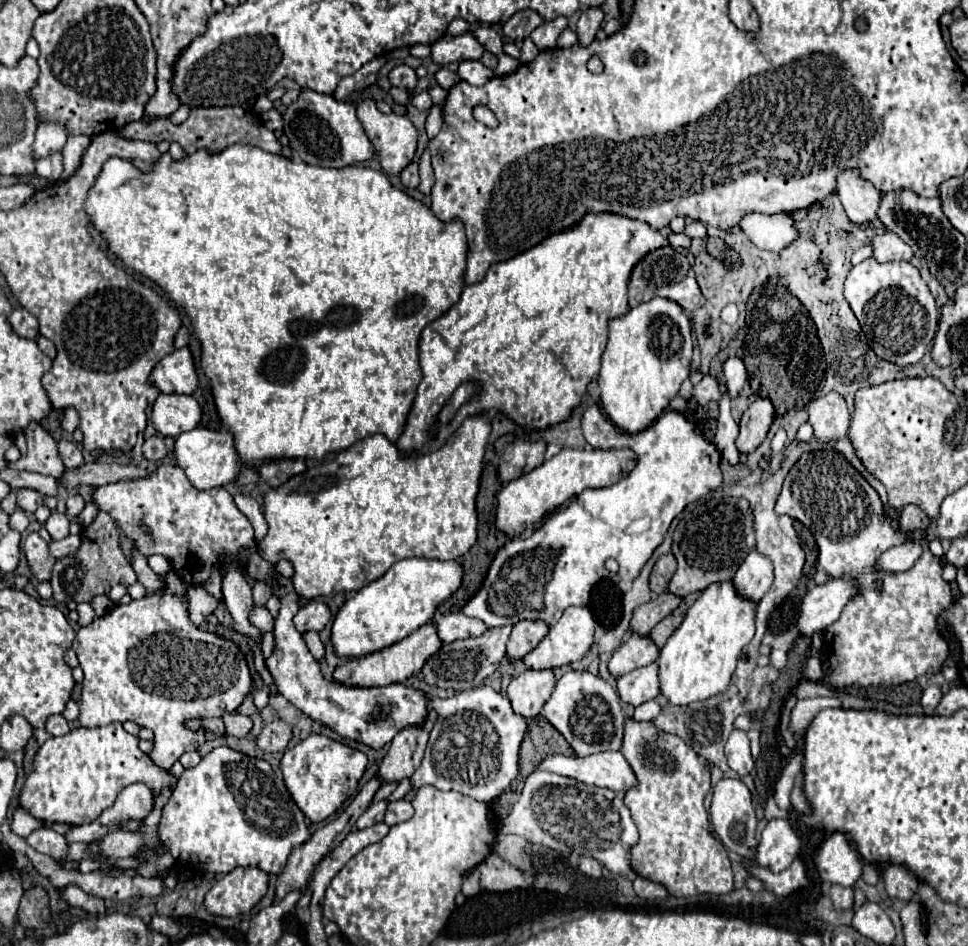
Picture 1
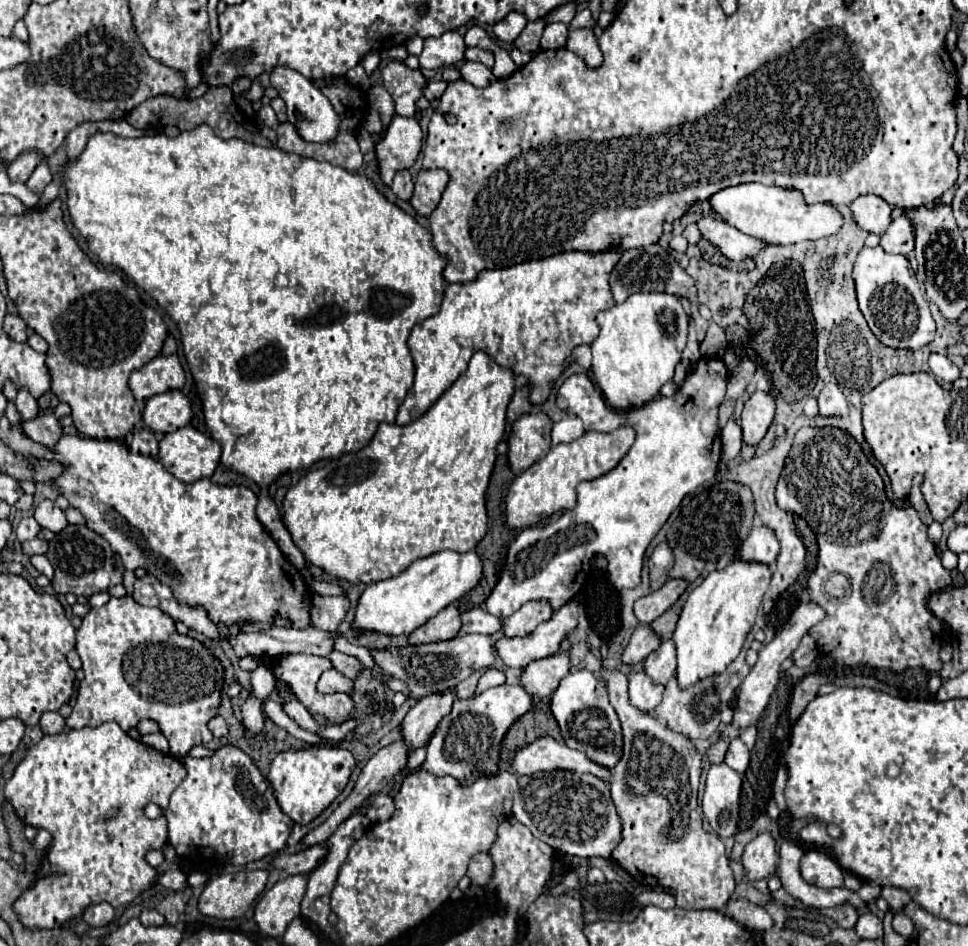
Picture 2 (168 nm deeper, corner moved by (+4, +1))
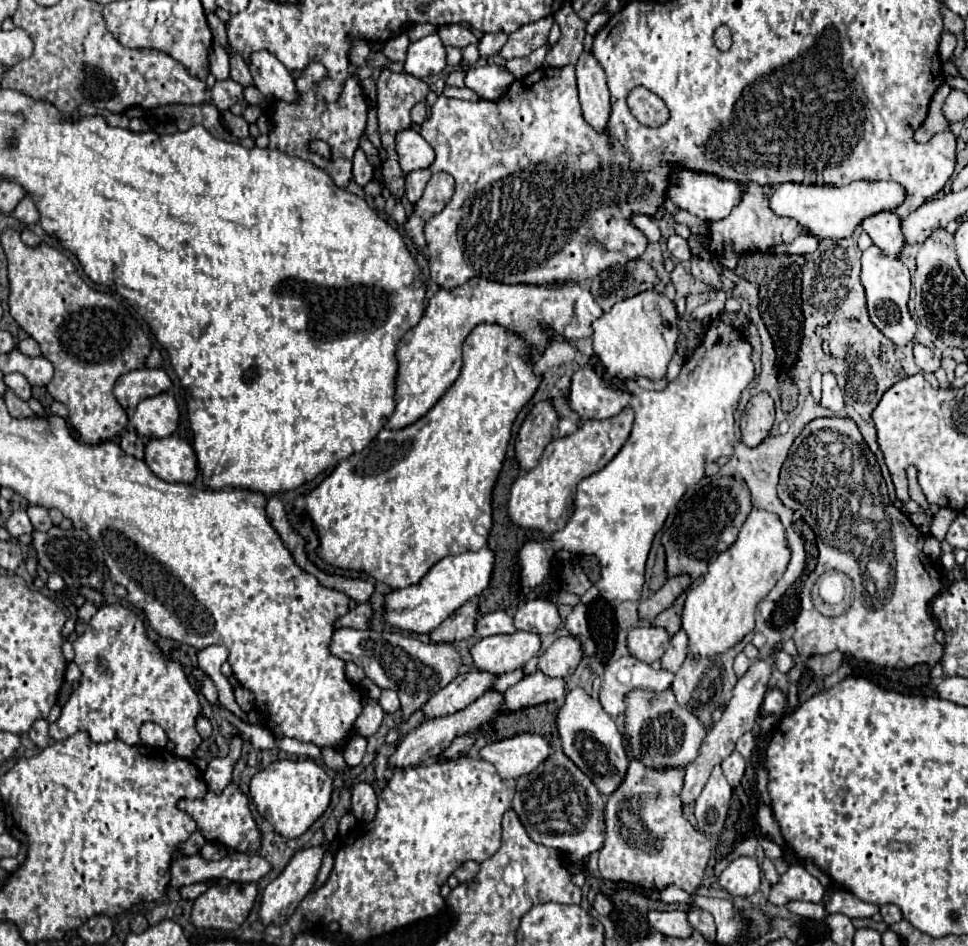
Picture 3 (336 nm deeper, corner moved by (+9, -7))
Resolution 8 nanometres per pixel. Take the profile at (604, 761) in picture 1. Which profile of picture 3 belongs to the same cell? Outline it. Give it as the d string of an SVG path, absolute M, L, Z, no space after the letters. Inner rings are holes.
M522 733L512 739L492 743L480 751L482 759L490 761L502 779L520 779L532 773L552 753L552 743L534 733Z

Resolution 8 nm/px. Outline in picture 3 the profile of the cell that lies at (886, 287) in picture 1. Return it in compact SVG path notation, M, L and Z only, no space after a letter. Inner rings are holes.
M872 245L862 253L860 281L866 291L866 309L868 309L868 317L874 323L874 327L898 347L914 343L918 325L908 311L908 297L910 297L908 267L898 257L890 257L884 251L880 251L876 245Z

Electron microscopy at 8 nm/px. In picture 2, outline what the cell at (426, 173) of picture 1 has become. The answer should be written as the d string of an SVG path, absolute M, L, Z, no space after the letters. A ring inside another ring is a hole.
M433 169L433 171L421 171L415 181L415 193L411 197L411 207L419 213L429 217L437 203L441 201L441 193L445 191L445 185L449 183L449 173L445 169Z

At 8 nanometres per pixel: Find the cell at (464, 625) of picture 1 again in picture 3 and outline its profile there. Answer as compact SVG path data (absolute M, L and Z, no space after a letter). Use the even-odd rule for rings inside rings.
M494 611L486 613L476 619L476 635L478 637L490 637L490 635L502 635L502 633L514 633L512 617L506 611Z

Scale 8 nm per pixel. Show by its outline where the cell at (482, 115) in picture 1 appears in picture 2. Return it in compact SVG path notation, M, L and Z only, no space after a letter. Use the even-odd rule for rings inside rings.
M465 61L463 63L461 77L467 83L475 85L475 87L487 87L487 85L491 85L495 81L493 71L487 65L483 65L483 63L471 63L471 61Z

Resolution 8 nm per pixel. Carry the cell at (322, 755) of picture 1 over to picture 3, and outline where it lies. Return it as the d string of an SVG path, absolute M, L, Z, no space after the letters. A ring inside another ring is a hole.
M312 759L304 761L274 761L252 777L250 795L258 807L258 813L272 823L272 827L284 837L300 837L330 805L332 779Z

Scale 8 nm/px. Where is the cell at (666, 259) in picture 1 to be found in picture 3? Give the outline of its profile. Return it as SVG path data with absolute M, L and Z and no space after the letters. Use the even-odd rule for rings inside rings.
M642 259L628 261L624 265L612 265L594 277L590 293L596 297L604 311L612 309L614 303L650 291L660 283L654 267Z

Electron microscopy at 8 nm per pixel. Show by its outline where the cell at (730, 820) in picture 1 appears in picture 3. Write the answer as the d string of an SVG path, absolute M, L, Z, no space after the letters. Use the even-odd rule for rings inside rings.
M716 765L694 805L696 823L700 831L704 831L706 835L718 835L722 831L728 815L730 797L732 797L732 787L726 781L720 765Z

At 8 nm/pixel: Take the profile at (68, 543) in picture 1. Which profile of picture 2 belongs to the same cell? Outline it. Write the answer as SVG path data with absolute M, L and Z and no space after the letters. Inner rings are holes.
M29 539L29 541L23 541L21 543L21 551L27 557L37 555L37 553L47 553L47 541L45 539Z

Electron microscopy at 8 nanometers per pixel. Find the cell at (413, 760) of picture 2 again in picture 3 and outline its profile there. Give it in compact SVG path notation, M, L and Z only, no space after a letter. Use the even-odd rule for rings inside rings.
M518 669L518 671L514 671L514 673L506 673L506 675L500 675L500 677L496 677L496 681L494 681L494 685L492 685L492 689L494 691L498 691L498 693L504 693L504 689L508 689L508 687L512 687L516 681L520 681L522 679L522 669Z

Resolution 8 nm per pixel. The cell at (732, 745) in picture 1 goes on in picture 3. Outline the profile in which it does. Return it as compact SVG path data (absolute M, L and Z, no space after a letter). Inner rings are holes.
M734 751L728 759L722 761L722 771L724 771L724 775L732 787L736 787L740 783L744 769L746 769L746 759L740 757L738 751Z

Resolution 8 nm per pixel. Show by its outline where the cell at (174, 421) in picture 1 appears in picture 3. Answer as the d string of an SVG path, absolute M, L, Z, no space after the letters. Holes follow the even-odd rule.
M160 393L156 397L144 399L136 407L132 415L132 425L136 427L138 435L154 439L154 437L172 435L178 427L178 419L180 413L176 399L170 393Z

